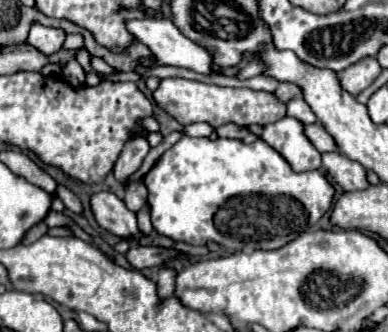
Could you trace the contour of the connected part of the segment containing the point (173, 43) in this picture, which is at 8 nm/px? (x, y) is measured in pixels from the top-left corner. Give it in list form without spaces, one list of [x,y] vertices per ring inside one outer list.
[[[163,17],[163,19],[133,19],[133,21],[129,21],[129,31],[135,35],[137,41],[141,41],[143,45],[147,45],[153,51],[157,65],[177,65],[177,67],[193,69],[201,75],[215,75],[213,73],[213,65],[215,65],[213,55],[205,47],[201,47],[195,41],[191,41],[189,37],[185,37],[171,19],[167,19],[167,17]]]

